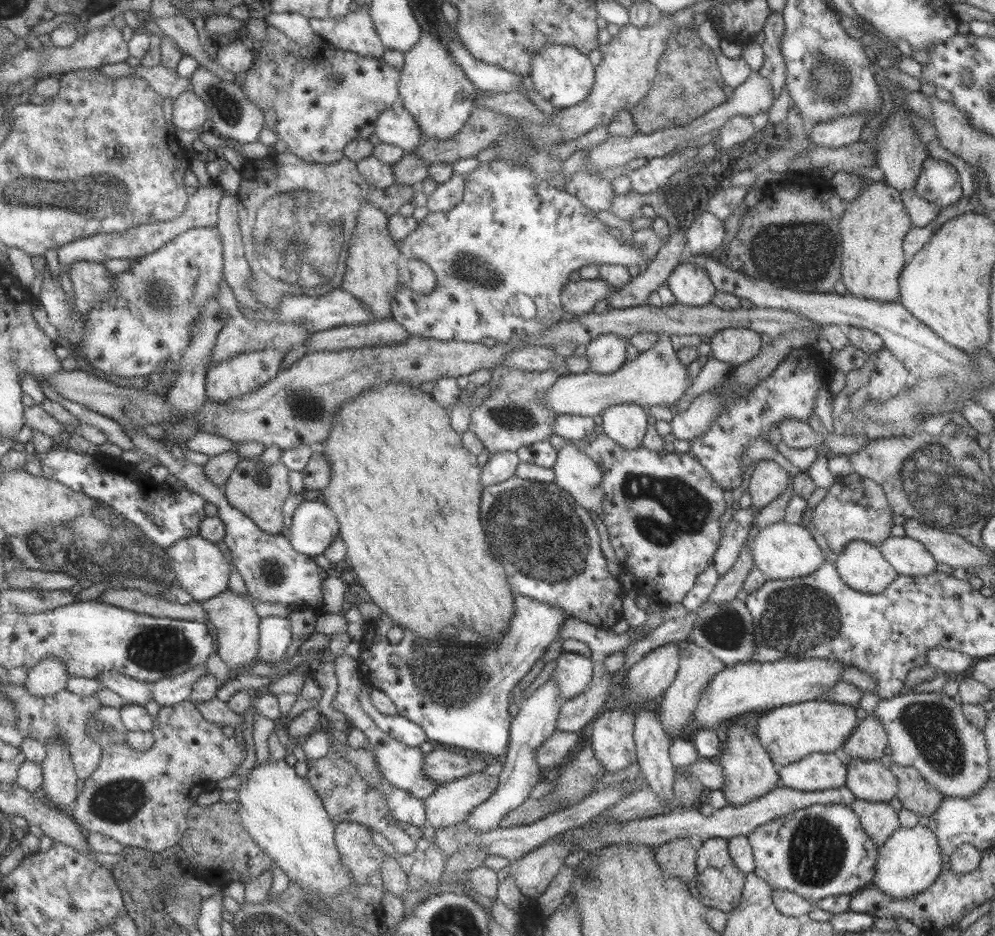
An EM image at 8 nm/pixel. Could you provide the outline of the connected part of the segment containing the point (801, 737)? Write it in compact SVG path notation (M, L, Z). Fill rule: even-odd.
M819 699L783 705L766 711L757 719L756 737L776 767L801 761L807 754L834 753L840 749L857 725L856 707Z

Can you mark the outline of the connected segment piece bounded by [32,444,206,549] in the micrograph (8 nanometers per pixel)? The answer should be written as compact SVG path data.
M57 444L51 446L48 452L33 451L32 454L38 458L43 477L110 506L135 525L149 541L161 548L169 548L182 538L197 535L199 522L206 517L203 513L205 501L202 496L185 488L170 491L164 482L159 484L147 473L135 472L132 462L110 459L98 453L74 452L62 444L61 447Z

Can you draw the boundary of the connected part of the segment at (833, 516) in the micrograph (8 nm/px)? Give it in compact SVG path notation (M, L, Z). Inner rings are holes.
M857 473L837 475L831 483L825 496L817 503L811 516L811 523L818 532L825 538L827 546L833 553L838 553L851 541L863 541L878 545L890 534L889 529L893 527L893 512L888 507L888 502L882 488L870 478L861 478Z

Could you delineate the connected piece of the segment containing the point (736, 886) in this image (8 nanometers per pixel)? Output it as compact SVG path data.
M708 838L706 841L697 844L696 852L695 868L697 875L705 868L711 867L721 872L733 886L731 900L727 900L727 902L715 902L715 900L703 902L701 900L701 902L706 907L721 909L723 912L730 913L739 904L746 874L739 872L731 862L728 854L728 839Z

